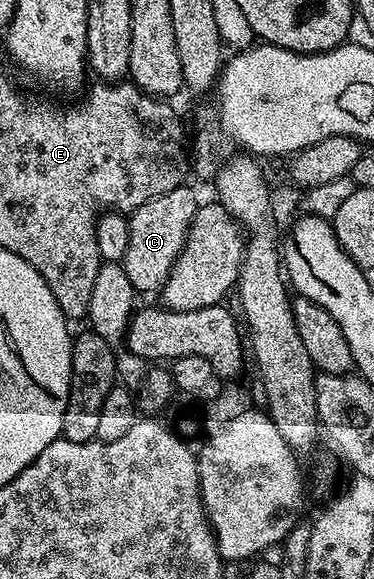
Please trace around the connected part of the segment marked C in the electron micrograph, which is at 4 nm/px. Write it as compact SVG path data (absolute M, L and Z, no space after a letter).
M186 184L179 188L171 188L171 192L163 192L163 196L155 196L155 200L143 204L128 215L129 235L123 265L127 279L135 291L160 291L169 279L171 268L179 252L185 247L189 225L199 205L199 198L193 195L191 186Z

